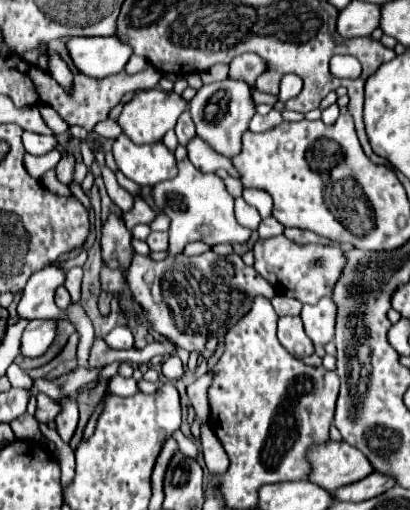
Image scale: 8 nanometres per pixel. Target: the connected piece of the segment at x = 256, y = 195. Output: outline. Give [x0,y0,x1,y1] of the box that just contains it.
[242,189,273,217]

